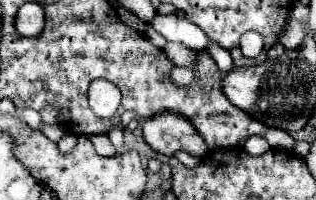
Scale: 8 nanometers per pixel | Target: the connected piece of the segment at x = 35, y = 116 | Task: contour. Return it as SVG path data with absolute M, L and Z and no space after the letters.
M17 109L17 111L19 111L19 117L25 119L25 123L29 123L33 129L39 129L41 117L37 111L33 111L33 109Z

